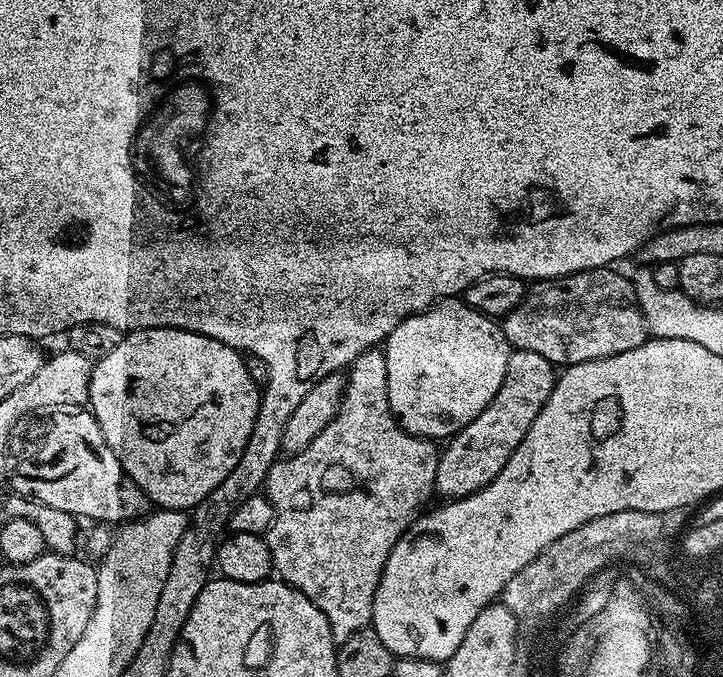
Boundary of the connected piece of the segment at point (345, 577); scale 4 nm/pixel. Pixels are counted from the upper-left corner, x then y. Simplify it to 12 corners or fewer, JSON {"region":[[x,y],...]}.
{"region":[[386,358],[263,491],[275,575],[371,625],[441,449],[390,410]]}

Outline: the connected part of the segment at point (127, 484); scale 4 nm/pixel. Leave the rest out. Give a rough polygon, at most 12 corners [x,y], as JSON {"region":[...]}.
{"region":[[88,410],[52,420],[11,491],[109,526],[148,515]]}

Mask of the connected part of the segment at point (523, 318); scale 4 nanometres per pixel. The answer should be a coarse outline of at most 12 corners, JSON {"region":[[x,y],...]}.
{"region":[[613,267],[535,281],[503,317],[555,367],[644,344],[635,283]]}

